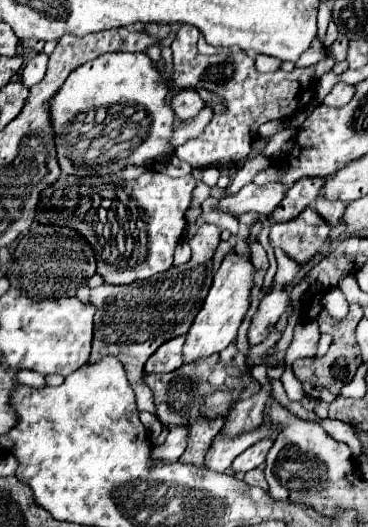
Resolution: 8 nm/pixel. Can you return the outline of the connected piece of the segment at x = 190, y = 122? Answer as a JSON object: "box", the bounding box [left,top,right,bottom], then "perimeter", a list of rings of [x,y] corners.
{"box":[170,107,214,149],"perimeter":[[[202,107],[202,111],[200,111],[196,117],[178,123],[178,125],[174,127],[172,137],[170,137],[170,145],[176,149],[178,145],[186,143],[188,139],[198,137],[198,135],[204,131],[204,127],[208,125],[208,121],[212,119],[212,115],[214,115],[214,113],[212,113],[210,107]]]}

